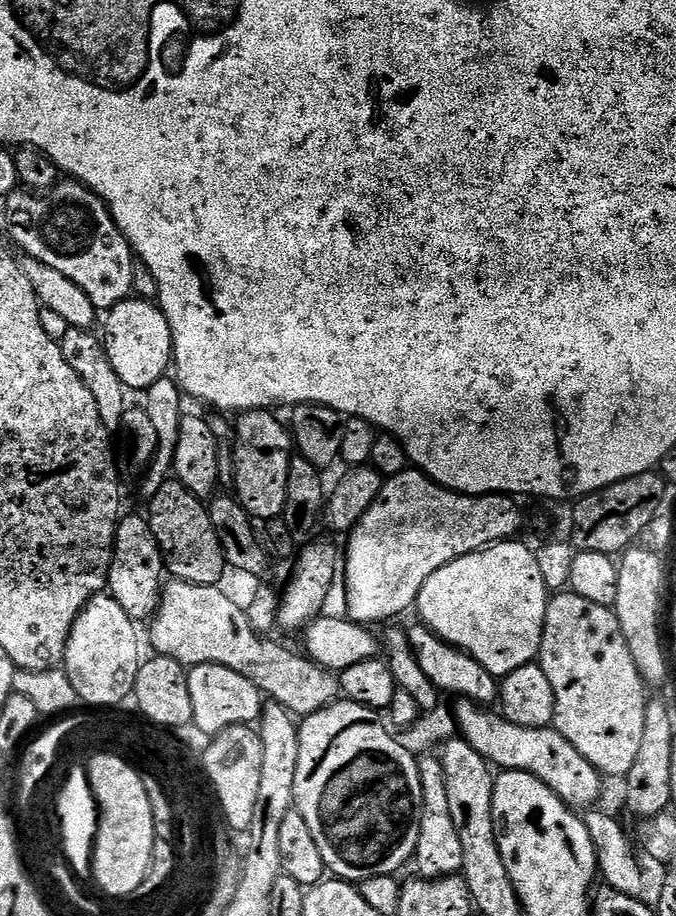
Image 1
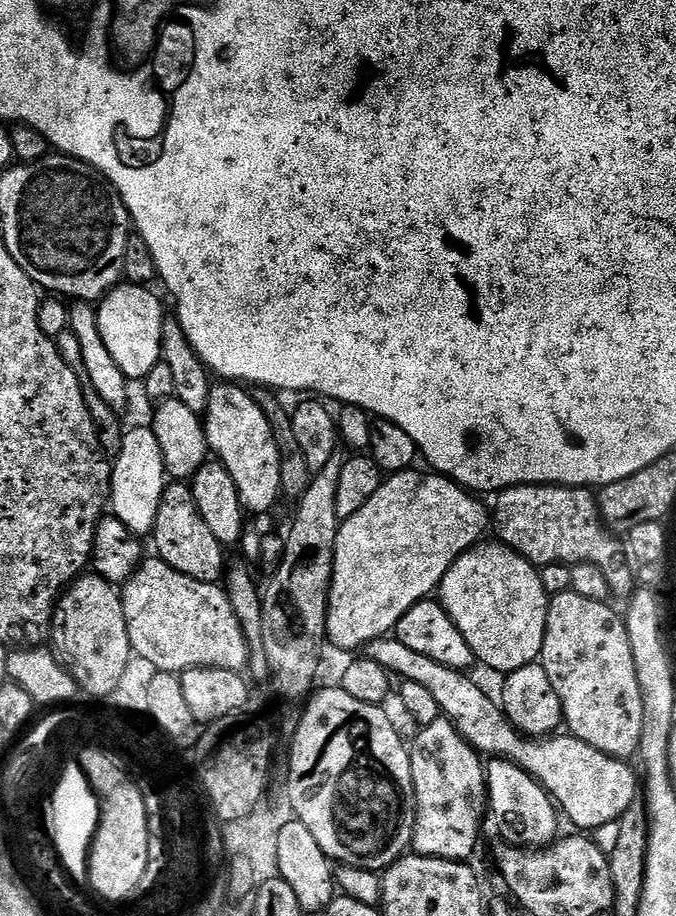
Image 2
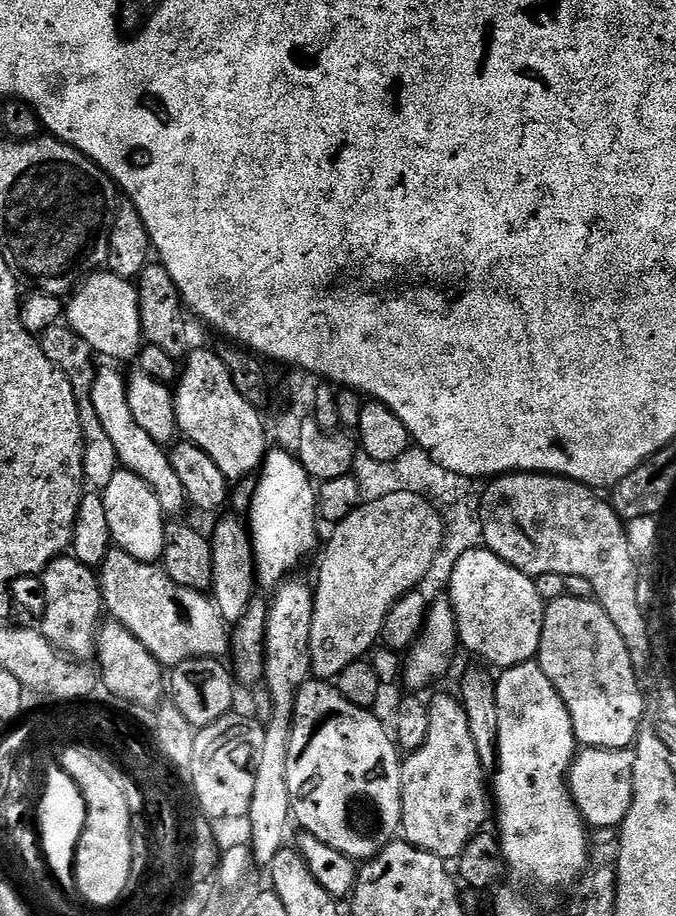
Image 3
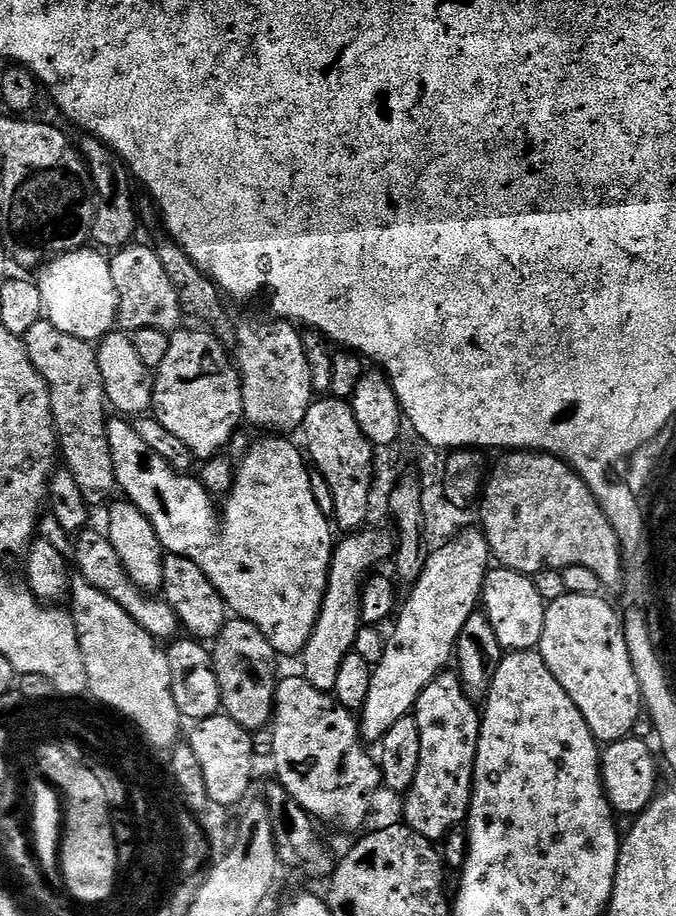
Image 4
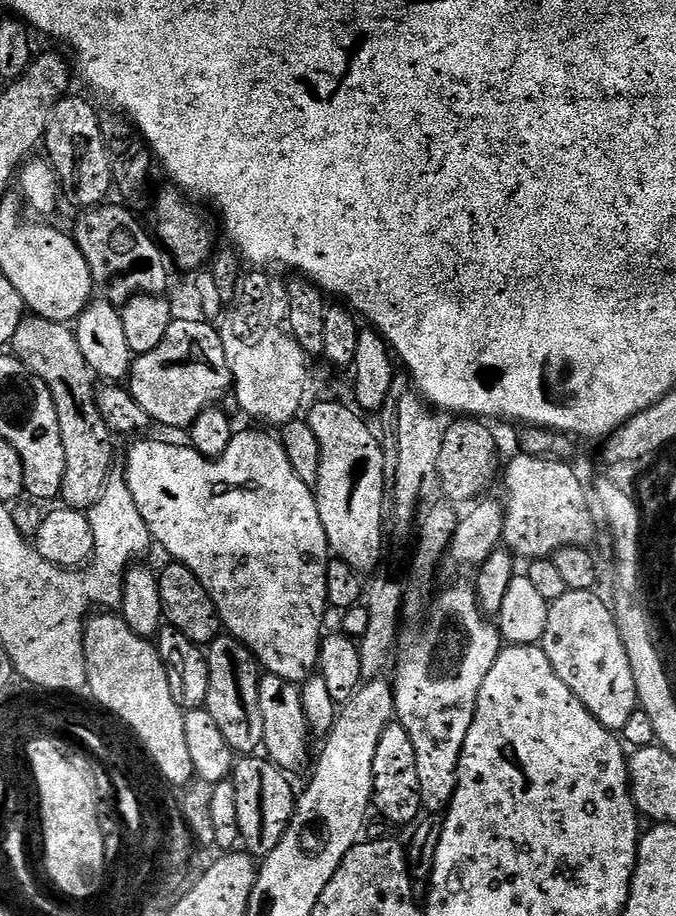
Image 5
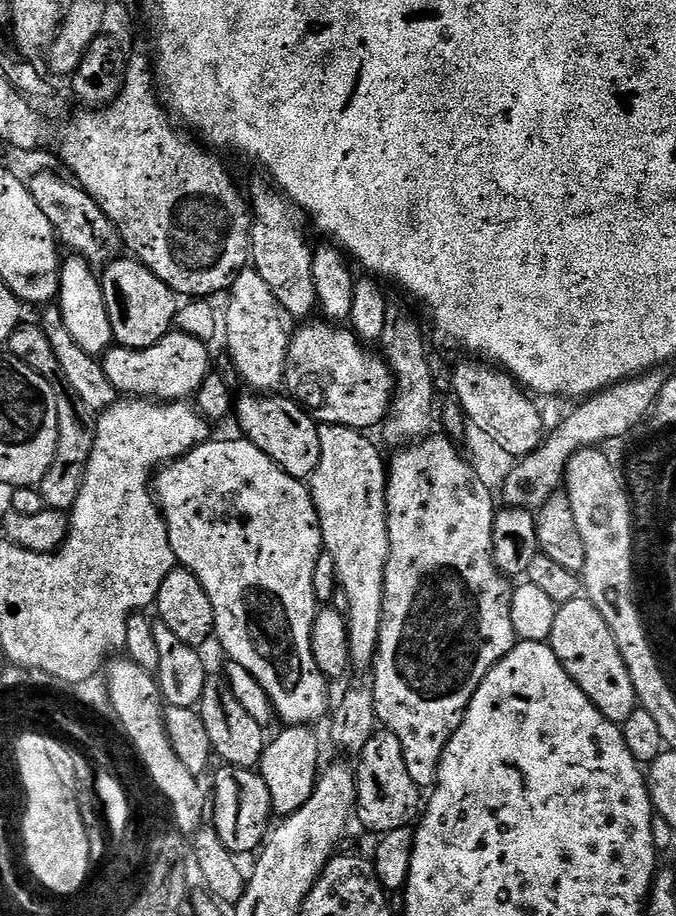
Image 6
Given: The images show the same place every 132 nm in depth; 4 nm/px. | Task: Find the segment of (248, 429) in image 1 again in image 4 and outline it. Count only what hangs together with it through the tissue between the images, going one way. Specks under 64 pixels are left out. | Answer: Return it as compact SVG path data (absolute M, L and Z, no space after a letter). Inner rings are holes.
M177 330L171 333L166 350L166 358L154 369L152 385L152 408L158 423L180 438L189 447L195 459L203 462L221 455L224 447L232 440L236 427L242 424L244 403L240 389L240 373L233 357L208 330L203 332L184 332Z

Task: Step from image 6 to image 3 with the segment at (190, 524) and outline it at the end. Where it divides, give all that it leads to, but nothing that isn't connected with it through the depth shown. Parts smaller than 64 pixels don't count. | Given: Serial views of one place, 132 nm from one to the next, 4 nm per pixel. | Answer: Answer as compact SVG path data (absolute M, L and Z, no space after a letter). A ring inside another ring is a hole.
M108 366L112 368L95 369L92 378L92 391L90 393L90 407L94 410L94 414L98 418L98 422L102 426L102 430L106 430L106 438L110 438L110 442L114 442L114 450L118 454L121 465L130 469L132 472L138 473L146 482L150 482L150 486L156 494L158 500L162 502L162 510L166 514L172 512L180 512L186 508L186 497L182 482L179 481L178 474L174 472L169 460L169 453L158 443L154 442L154 438L150 438L150 434L146 434L146 430L142 430L142 426L138 426L138 422L134 420L134 414L130 412L130 402L128 401L128 381L125 373L120 373L116 366ZM273 447L271 451L269 451L268 455L265 456L264 463L258 473L258 479L260 479L260 481L256 484L256 497L252 500L252 520L250 519L250 531L252 533L252 555L256 561L257 581L259 581L263 587L265 584L269 590L272 590L283 584L285 580L289 579L289 577L295 573L292 571L294 571L295 568L298 567L299 564L302 563L303 560L315 550L316 547L316 551L321 547L322 536L320 540L320 532L316 529L316 524L318 525L318 488L315 483L312 485L312 480L314 481L313 473L306 471L304 467L300 465L299 459L297 459L293 453L285 452L283 449L277 447Z

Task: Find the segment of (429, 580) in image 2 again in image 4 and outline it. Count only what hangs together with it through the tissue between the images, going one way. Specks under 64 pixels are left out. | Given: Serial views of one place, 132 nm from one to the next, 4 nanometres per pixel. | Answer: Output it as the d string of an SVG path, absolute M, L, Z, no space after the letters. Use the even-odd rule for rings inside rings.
M365 527L353 531L344 541L335 545L332 554L332 565L328 575L328 589L318 614L318 622L312 631L310 642L302 653L304 669L302 675L318 690L334 693L334 682L338 682L338 670L342 666L342 658L353 651L355 638L362 621L360 618L360 593L364 591L364 581L368 579L372 568L379 560L393 555L394 536L391 531L384 532L379 527Z

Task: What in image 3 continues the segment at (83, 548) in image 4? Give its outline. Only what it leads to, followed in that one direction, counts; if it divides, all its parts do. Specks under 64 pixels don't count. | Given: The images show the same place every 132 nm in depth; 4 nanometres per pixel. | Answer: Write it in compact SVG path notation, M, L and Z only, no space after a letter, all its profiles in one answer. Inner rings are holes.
M113 547L99 565L98 579L107 615L126 626L161 666L175 666L199 656L229 655L230 625L222 618L216 601L211 595L174 582L159 563L147 564Z

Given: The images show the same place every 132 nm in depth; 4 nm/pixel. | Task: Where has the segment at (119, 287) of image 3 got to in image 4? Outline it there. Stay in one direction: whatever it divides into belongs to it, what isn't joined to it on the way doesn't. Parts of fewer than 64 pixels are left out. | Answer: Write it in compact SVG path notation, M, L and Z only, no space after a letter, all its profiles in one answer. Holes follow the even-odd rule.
M85 246L79 248L77 252L68 252L56 260L48 261L39 269L38 275L40 277L35 283L42 294L43 319L49 320L54 326L58 326L58 330L63 330L65 334L74 334L74 338L99 342L117 327L119 296L111 277L109 257L103 251L92 246Z

